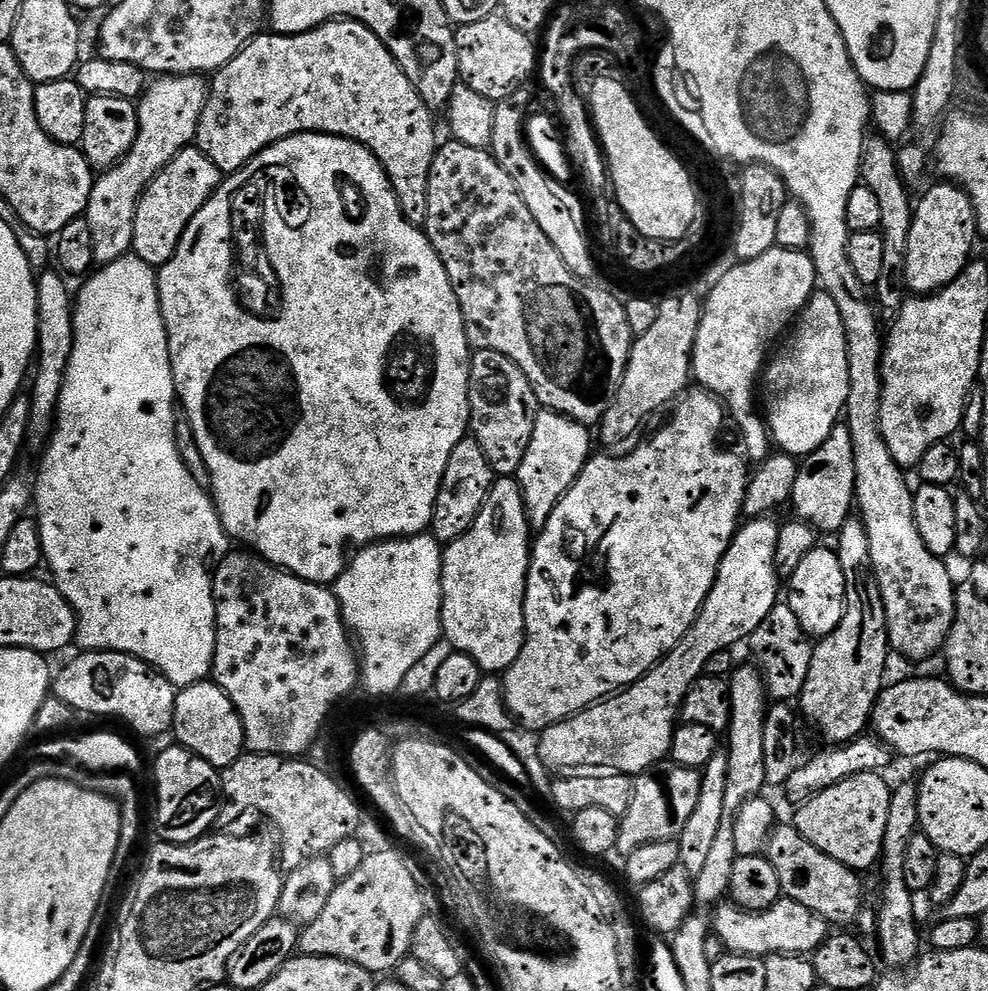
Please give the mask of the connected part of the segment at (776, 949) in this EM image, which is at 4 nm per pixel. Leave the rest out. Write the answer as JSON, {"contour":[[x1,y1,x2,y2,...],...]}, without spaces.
{"contour":[[781,898,775,906,765,912,745,912,743,908,737,908,731,902,717,907,714,912,714,932,720,937,725,949,737,956,803,956,815,952,828,939,830,925,827,920,814,914,814,910,793,900]]}

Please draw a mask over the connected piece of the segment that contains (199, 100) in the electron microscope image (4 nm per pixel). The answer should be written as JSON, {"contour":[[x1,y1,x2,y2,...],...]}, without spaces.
{"contour":[[203,75,199,76,162,76,153,79,145,88,143,96,138,101,140,125,138,126,138,138,134,140,134,146,124,155,115,168,109,168,104,176,92,185,90,202,86,218,90,222,90,234,94,234,94,258,96,264,103,266,110,264,129,255,132,252,134,242,134,218,138,210,138,202,146,191,153,178,168,165,169,162,182,149,189,147,195,141,198,122,202,118,202,110,208,101,209,85]]}

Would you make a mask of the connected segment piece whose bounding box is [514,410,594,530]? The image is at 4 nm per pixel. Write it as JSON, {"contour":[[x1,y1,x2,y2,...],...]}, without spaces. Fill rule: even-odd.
{"contour":[[541,410,536,414,534,422,534,434,530,438,530,446,526,450,526,458,522,458,522,466,518,466,514,477,520,486,520,492,524,495,524,507,528,509,528,523,533,529,539,530,546,526,546,522,550,518,550,514,558,505,560,499,570,490,570,486,574,486,574,482,584,472,584,467,588,465,590,457,593,455,592,440,594,444,594,436,592,436,585,425,578,423,576,420,563,416,560,412,549,412]]}

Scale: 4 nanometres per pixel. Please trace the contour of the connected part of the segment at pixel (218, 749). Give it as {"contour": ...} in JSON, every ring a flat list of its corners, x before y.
{"contour":[[211,679,201,680,198,684,191,684,177,691,170,732,171,735,176,735,175,743,179,747,210,762,210,766,218,770,226,770,246,752,242,718,224,689]]}

